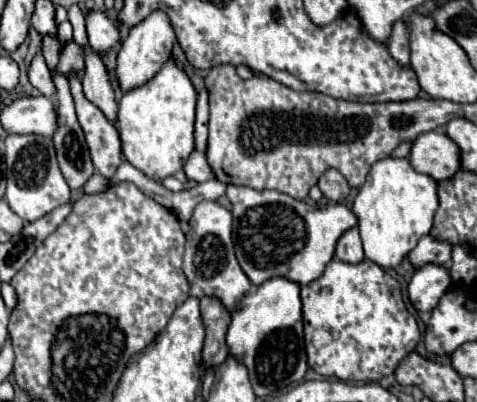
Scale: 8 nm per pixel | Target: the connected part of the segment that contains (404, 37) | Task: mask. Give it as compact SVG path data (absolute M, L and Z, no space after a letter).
M397 21L393 25L393 35L389 39L389 53L391 57L403 67L409 67L409 33L407 33L407 25L403 21Z

